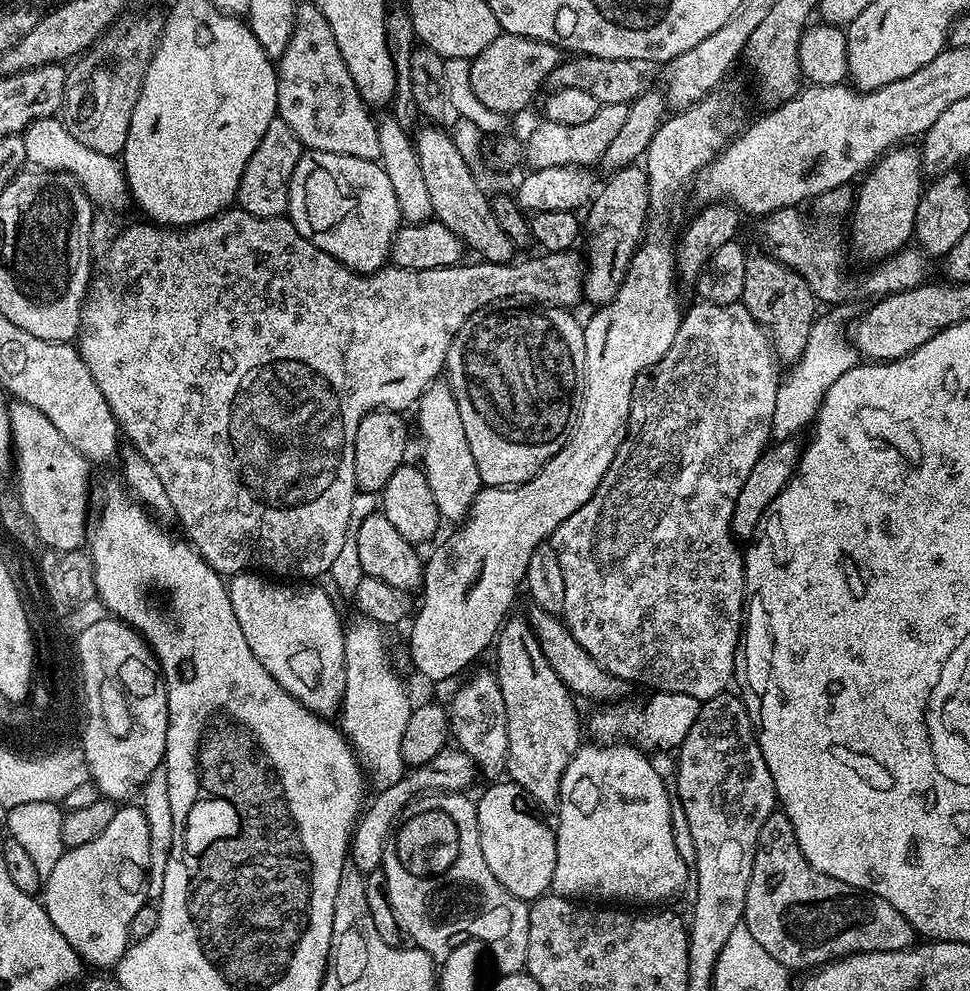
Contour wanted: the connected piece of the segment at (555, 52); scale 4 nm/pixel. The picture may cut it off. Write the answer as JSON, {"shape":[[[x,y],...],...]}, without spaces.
{"shape":[[[502,34],[482,50],[482,54],[472,57],[469,66],[470,86],[479,102],[490,110],[513,114],[520,112],[532,100],[532,95],[545,86],[551,72],[562,63],[561,49],[541,40],[531,40],[525,36]]]}

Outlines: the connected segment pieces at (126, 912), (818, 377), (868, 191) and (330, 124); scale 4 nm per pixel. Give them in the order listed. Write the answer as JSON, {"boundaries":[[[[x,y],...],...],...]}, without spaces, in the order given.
{"boundaries":[[[[128,802],[123,806],[117,807],[114,818],[110,818],[109,824],[106,825],[106,830],[102,830],[102,834],[98,834],[98,838],[94,838],[94,842],[86,842],[86,846],[78,846],[77,848],[69,848],[64,851],[61,858],[58,859],[54,866],[54,870],[42,884],[42,903],[46,914],[50,914],[50,922],[58,930],[58,934],[62,934],[62,938],[66,938],[66,942],[80,956],[81,961],[85,965],[93,964],[93,969],[96,970],[112,970],[115,969],[118,961],[124,957],[125,952],[130,947],[130,941],[133,939],[131,934],[131,923],[138,910],[141,910],[144,905],[149,903],[148,895],[148,867],[150,866],[150,826],[148,819],[144,813],[143,807],[137,806],[135,803]]],[[[824,314],[819,315],[812,324],[810,337],[806,342],[806,350],[795,361],[789,374],[781,379],[778,397],[775,399],[774,415],[771,418],[771,434],[775,441],[791,439],[798,430],[802,429],[815,419],[820,410],[821,402],[824,401],[826,390],[838,378],[846,374],[847,370],[855,368],[860,362],[860,355],[855,345],[842,334],[839,324],[828,321]]],[[[896,146],[884,153],[870,171],[863,177],[864,185],[860,192],[855,193],[854,203],[850,209],[852,216],[852,248],[864,260],[879,262],[888,259],[889,256],[909,247],[916,231],[916,211],[922,191],[922,169],[920,167],[920,154],[915,147]]],[[[297,3],[294,30],[288,49],[280,55],[276,81],[279,119],[294,130],[305,149],[379,161],[377,121],[372,120],[369,105],[358,94],[358,86],[354,86],[354,78],[350,78],[350,70],[342,62],[342,50],[334,42],[330,22],[322,18],[315,3]]]]}

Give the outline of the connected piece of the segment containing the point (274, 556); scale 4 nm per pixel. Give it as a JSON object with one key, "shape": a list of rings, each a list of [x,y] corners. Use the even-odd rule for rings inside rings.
{"shape":[[[225,210],[219,216],[213,216],[211,220],[203,220],[201,224],[191,224],[189,228],[177,228],[175,230],[163,226],[157,226],[151,222],[143,222],[144,224],[132,224],[128,229],[117,231],[116,240],[108,247],[108,251],[103,253],[104,272],[97,271],[94,279],[88,289],[88,298],[84,301],[84,309],[80,315],[80,331],[78,333],[78,351],[88,369],[94,378],[94,382],[98,382],[98,390],[102,390],[102,394],[106,398],[106,402],[110,406],[110,410],[114,414],[117,425],[123,434],[123,437],[142,454],[142,458],[146,458],[146,462],[150,462],[150,466],[154,466],[154,470],[158,474],[158,479],[162,482],[162,487],[166,489],[166,494],[170,497],[170,506],[174,506],[176,511],[175,519],[180,520],[184,526],[187,543],[199,552],[200,556],[225,578],[231,578],[237,572],[247,572],[249,570],[259,570],[264,574],[271,574],[276,578],[316,578],[312,576],[320,576],[331,573],[334,558],[338,558],[338,553],[342,551],[342,542],[346,542],[346,534],[348,533],[348,523],[350,522],[350,502],[354,498],[354,494],[358,491],[356,479],[354,478],[354,434],[358,434],[358,422],[362,422],[362,418],[366,413],[373,410],[387,410],[390,412],[403,413],[404,408],[411,409],[413,405],[420,399],[420,395],[434,383],[435,380],[445,371],[448,363],[448,351],[450,350],[450,342],[456,337],[456,331],[465,324],[475,312],[482,309],[495,306],[501,302],[512,302],[519,298],[524,302],[535,302],[538,304],[551,304],[554,308],[562,308],[565,310],[575,309],[575,304],[581,302],[584,295],[584,274],[586,269],[585,261],[582,259],[581,253],[576,250],[567,252],[544,252],[536,256],[533,260],[520,260],[509,262],[507,264],[495,264],[489,260],[483,262],[475,262],[476,264],[466,264],[467,262],[459,262],[450,265],[448,268],[440,269],[404,269],[395,266],[385,266],[378,272],[369,272],[361,274],[352,272],[342,262],[338,262],[330,254],[326,254],[322,250],[318,250],[318,246],[314,246],[314,242],[310,242],[306,238],[302,238],[302,234],[298,234],[298,230],[292,225],[291,220],[287,218],[269,218],[267,216],[255,216],[249,212],[241,212],[239,210]]]}

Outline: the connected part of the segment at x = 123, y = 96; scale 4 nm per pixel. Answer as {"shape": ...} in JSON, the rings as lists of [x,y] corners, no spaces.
{"shape":[[[140,12],[137,16],[125,14],[71,65],[72,69],[67,69],[62,119],[66,130],[70,130],[70,134],[74,134],[78,142],[82,142],[82,146],[90,146],[90,150],[98,150],[98,154],[107,156],[119,157],[123,153],[126,134],[130,130],[130,114],[134,114],[134,102],[138,102],[146,70],[150,66],[152,55],[156,53],[163,29],[164,21],[159,15],[151,16],[148,12]]]}

